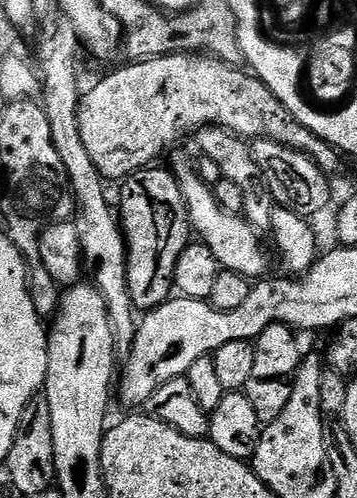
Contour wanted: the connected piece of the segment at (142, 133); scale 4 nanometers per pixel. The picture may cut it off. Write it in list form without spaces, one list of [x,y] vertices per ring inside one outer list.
[[[174,53],[168,57],[154,57],[148,61],[136,61],[124,64],[124,69],[115,69],[108,77],[103,77],[91,90],[79,98],[79,126],[81,140],[85,142],[85,151],[97,167],[97,171],[108,182],[122,182],[130,173],[146,169],[170,145],[175,145],[186,133],[194,134],[209,125],[220,125],[230,133],[244,139],[266,139],[283,145],[286,149],[296,149],[298,153],[310,157],[321,172],[334,175],[339,169],[341,154],[334,145],[325,139],[313,135],[288,109],[265,87],[254,73],[246,68],[238,69],[235,63],[219,60],[210,55],[193,53]]]

